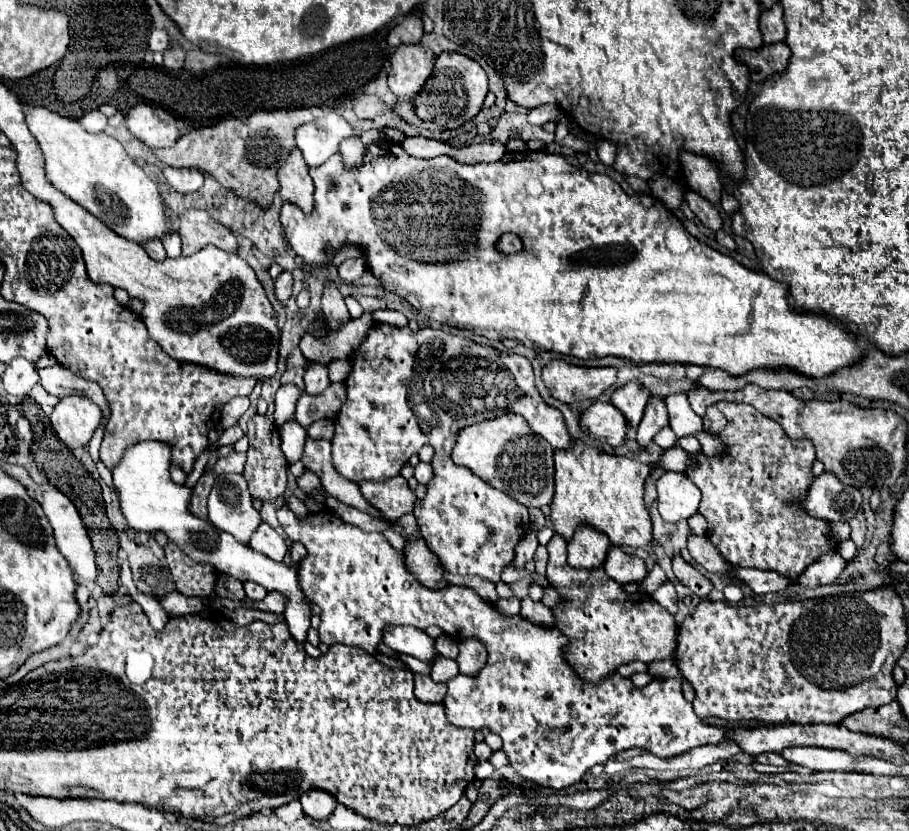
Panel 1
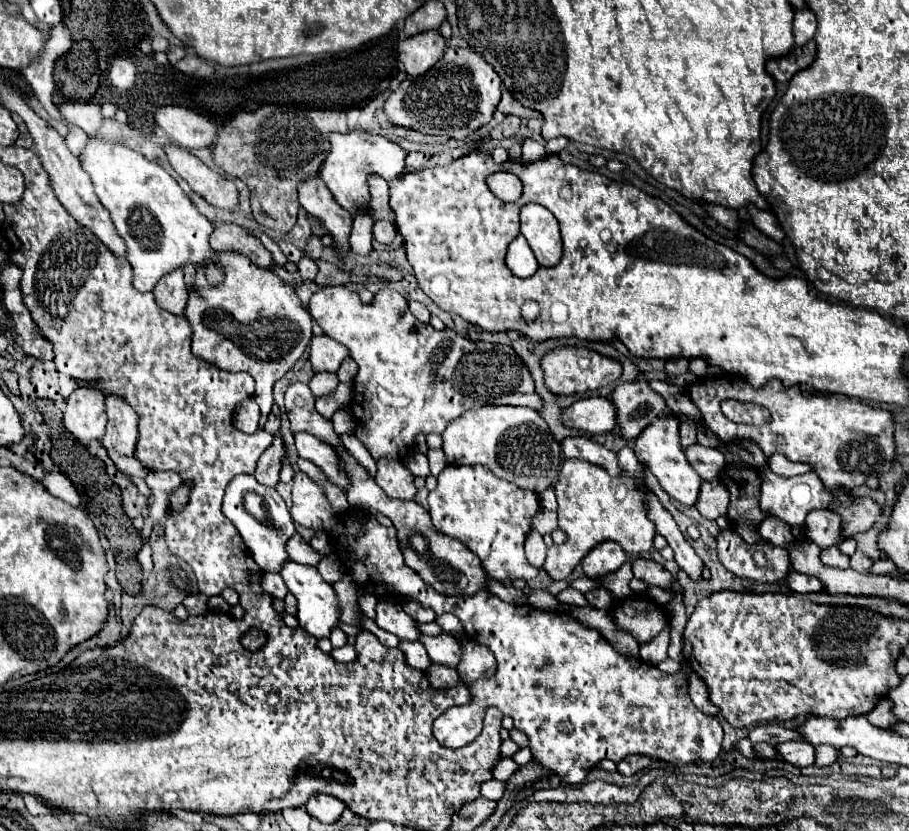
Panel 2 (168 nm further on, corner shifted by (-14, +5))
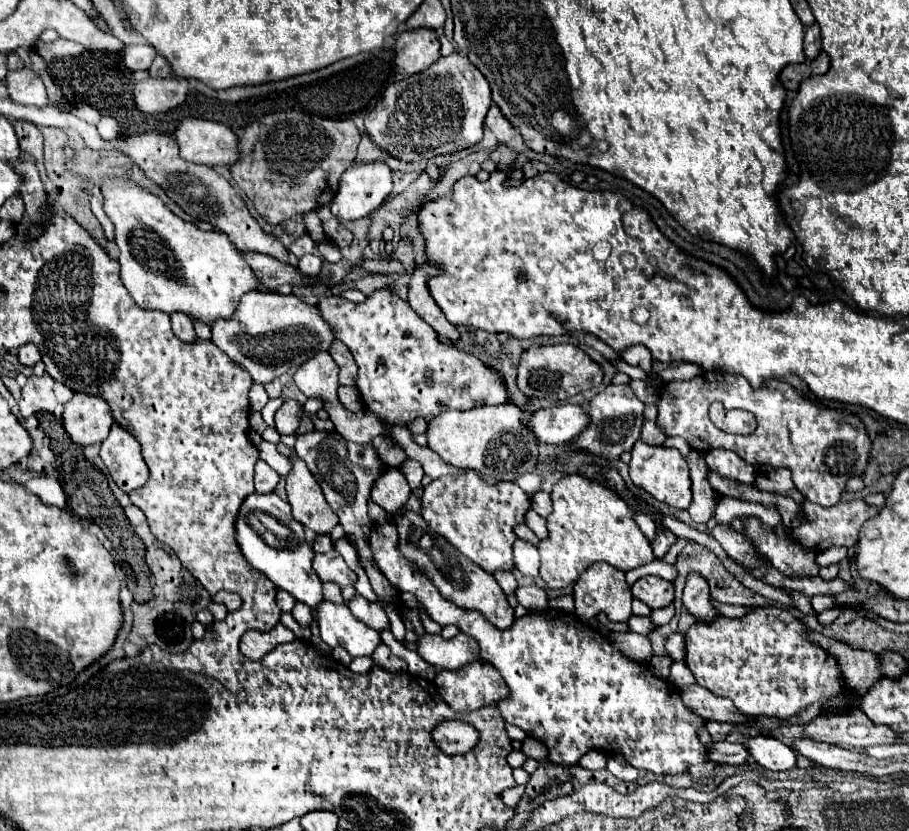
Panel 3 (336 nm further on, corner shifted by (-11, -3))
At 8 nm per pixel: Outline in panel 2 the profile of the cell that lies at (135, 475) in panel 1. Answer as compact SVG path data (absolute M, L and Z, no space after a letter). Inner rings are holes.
M293 561L283 565L281 577L285 579L289 591L297 597L297 603L299 603L297 619L299 619L301 629L305 629L307 633L311 633L317 639L329 637L331 631L335 627L339 627L339 623L341 623L341 609L339 609L339 601L337 601L335 589L327 581L323 581L323 577L317 573L315 567L303 567L303 565L293 563Z

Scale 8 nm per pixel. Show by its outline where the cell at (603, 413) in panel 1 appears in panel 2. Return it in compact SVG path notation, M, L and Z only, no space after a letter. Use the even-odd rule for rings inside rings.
M585 397L561 411L565 427L585 433L607 433L615 429L615 407L605 397Z

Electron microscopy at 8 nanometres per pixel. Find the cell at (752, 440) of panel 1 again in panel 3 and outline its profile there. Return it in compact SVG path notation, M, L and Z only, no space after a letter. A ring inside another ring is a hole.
M714 401L710 405L710 419L718 429L728 431L728 433L748 435L756 429L756 417L752 413L742 411L742 409L726 411L726 407L720 401Z

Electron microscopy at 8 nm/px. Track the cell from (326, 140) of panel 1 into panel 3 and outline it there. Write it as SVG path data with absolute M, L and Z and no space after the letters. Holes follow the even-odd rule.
M354 161L348 171L340 177L340 185L336 191L336 197L330 203L332 215L338 219L362 219L370 215L374 209L382 205L382 201L390 195L394 183L392 183L392 169L384 161L370 161L370 163L358 163Z

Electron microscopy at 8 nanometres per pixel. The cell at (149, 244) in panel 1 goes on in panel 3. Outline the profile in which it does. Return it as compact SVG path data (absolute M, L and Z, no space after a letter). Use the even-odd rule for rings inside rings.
M180 313L170 315L170 323L172 323L172 331L176 333L178 339L182 339L186 343L190 343L190 341L196 339L194 329L192 329L192 319L188 319L186 315L180 315Z

